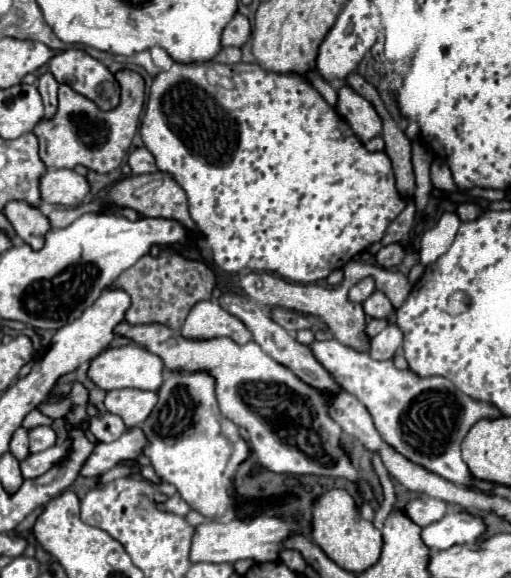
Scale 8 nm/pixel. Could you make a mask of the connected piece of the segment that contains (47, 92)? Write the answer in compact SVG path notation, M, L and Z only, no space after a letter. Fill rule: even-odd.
M46 72L46 74L40 76L38 90L40 90L40 94L42 94L44 108L46 108L44 118L50 120L50 118L54 118L56 108L58 108L58 82L54 80L54 76L52 76L50 72Z

